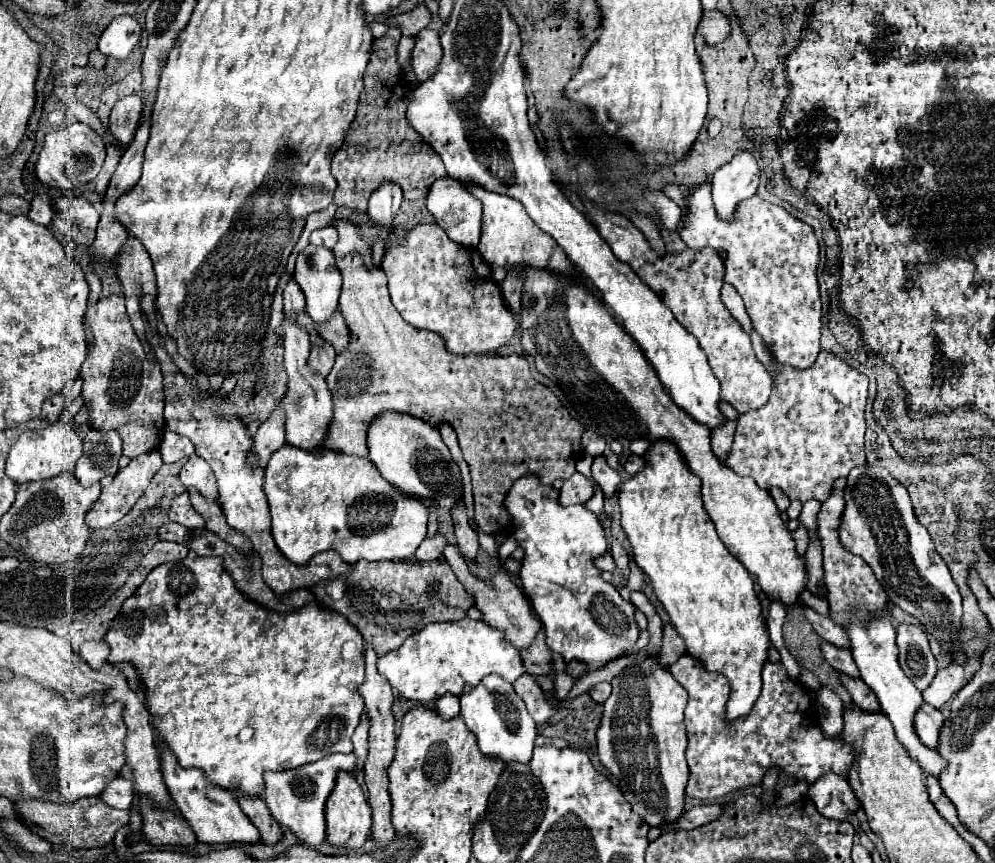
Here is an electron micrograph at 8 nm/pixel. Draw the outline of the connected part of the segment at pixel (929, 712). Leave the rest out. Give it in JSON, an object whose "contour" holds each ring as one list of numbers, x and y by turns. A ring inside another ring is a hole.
{"contour":[[923,703,923,707,919,709,919,715,915,715,915,731,919,739,923,739,923,743,933,749,937,749,939,745,939,731,943,723,945,723,943,713,927,703]]}

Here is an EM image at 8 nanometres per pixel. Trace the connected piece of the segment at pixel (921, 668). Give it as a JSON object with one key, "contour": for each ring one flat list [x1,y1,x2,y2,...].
{"contour":[[913,623,897,625,897,647,901,669,915,683,915,687,923,691,937,673,935,657,923,627]]}

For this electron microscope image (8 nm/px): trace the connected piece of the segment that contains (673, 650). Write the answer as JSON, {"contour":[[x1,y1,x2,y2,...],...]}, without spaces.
{"contour":[[665,623,663,625,663,643,659,649,659,665,669,669,681,655,685,655,685,641,679,637,679,633,675,631,673,623]]}

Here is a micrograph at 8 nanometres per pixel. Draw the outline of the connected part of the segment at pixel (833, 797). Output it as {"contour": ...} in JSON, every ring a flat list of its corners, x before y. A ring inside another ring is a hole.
{"contour":[[823,775,823,779,817,779,817,783,809,787,809,799,821,815,839,821,847,819,859,807,851,785,841,775]]}

